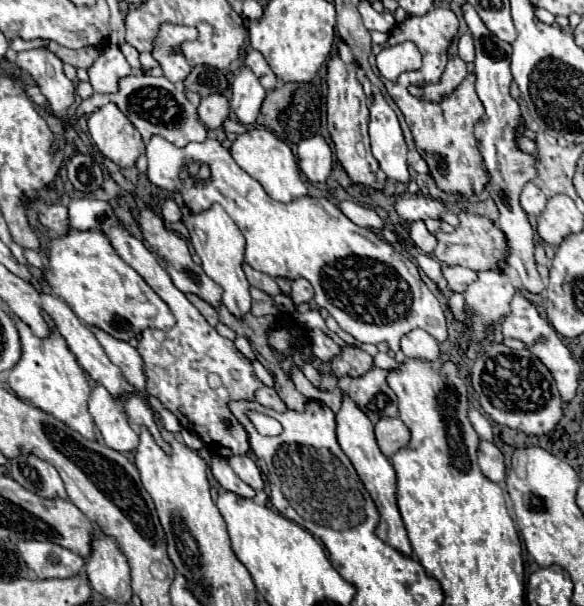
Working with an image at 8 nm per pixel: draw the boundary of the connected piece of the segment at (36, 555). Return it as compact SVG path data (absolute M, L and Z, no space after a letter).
M20 540L17 546L27 567L39 579L69 578L79 574L85 564L75 552L47 540Z

